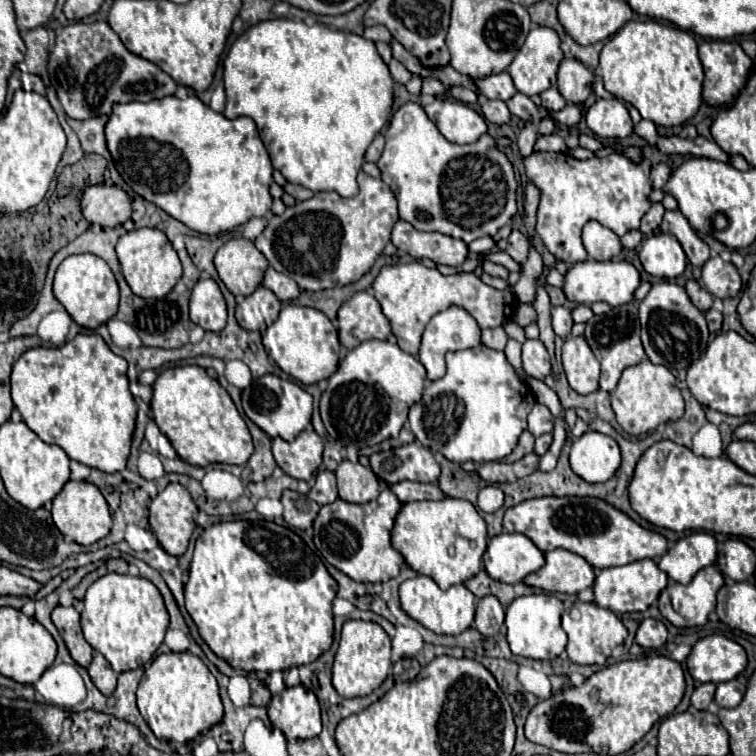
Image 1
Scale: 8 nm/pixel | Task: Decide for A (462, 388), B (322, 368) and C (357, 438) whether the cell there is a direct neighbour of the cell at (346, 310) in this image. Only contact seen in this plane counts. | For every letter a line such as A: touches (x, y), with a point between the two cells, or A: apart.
A: apart
B: touches (338, 337)
C: touches (368, 340)

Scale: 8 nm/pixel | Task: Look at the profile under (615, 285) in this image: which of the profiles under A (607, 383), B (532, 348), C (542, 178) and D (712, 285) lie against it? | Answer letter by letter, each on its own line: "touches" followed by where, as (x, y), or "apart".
A: touches (621, 305)
B: apart
C: touches (578, 262)
D: apart

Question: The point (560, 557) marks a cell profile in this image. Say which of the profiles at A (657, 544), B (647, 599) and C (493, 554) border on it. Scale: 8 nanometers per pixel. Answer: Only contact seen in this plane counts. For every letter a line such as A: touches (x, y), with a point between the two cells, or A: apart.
A: touches (575, 553)
B: touches (594, 579)
C: touches (537, 569)

